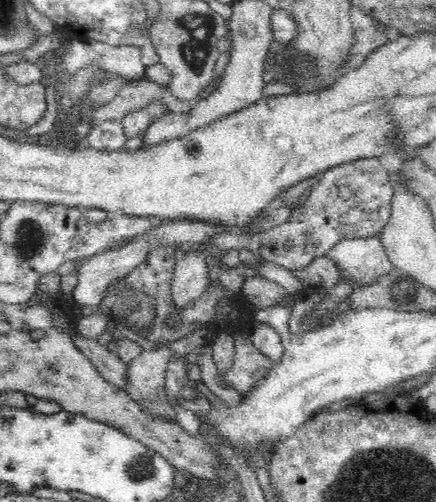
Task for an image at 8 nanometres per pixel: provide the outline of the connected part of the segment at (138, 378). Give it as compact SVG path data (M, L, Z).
M169 341L157 342L160 343L158 348L151 348L150 350L143 349L141 353L135 357L129 364L127 364L127 395L131 397L138 406L141 406L144 411L147 411L150 416L166 420L167 422L177 423L177 411L170 406L166 398L164 386L166 377L169 373L169 364L171 357L171 349L165 344Z

